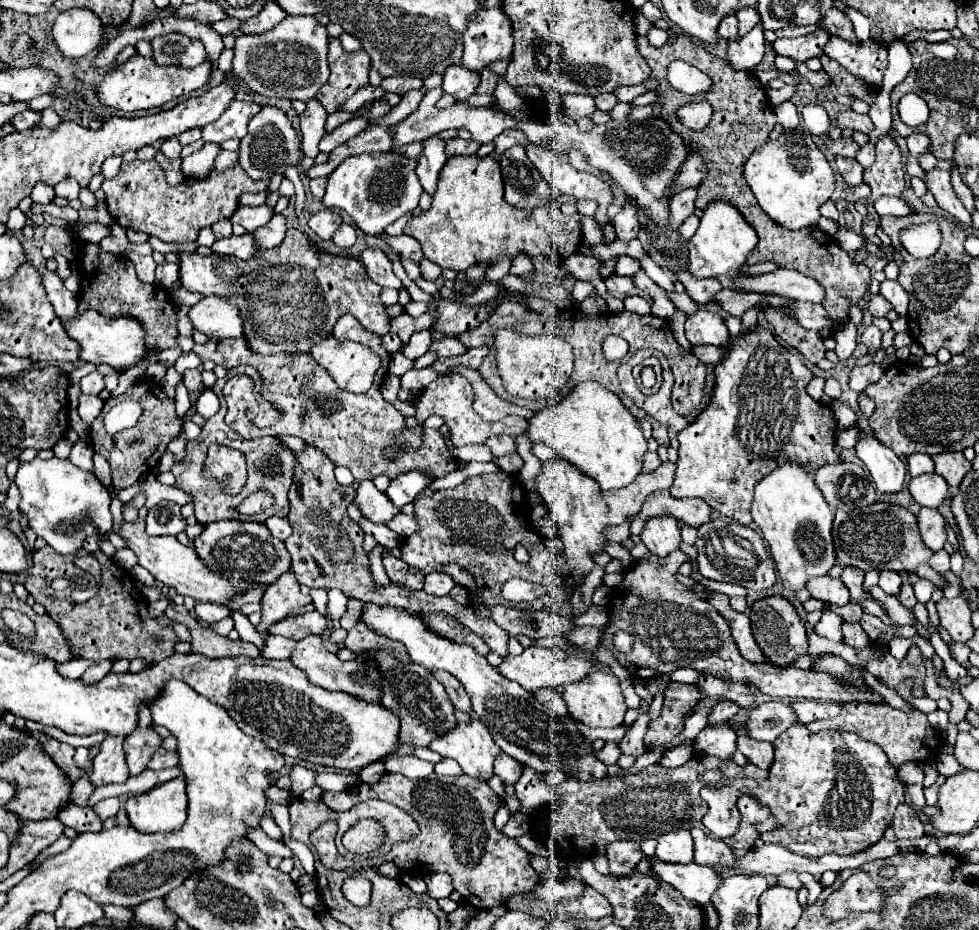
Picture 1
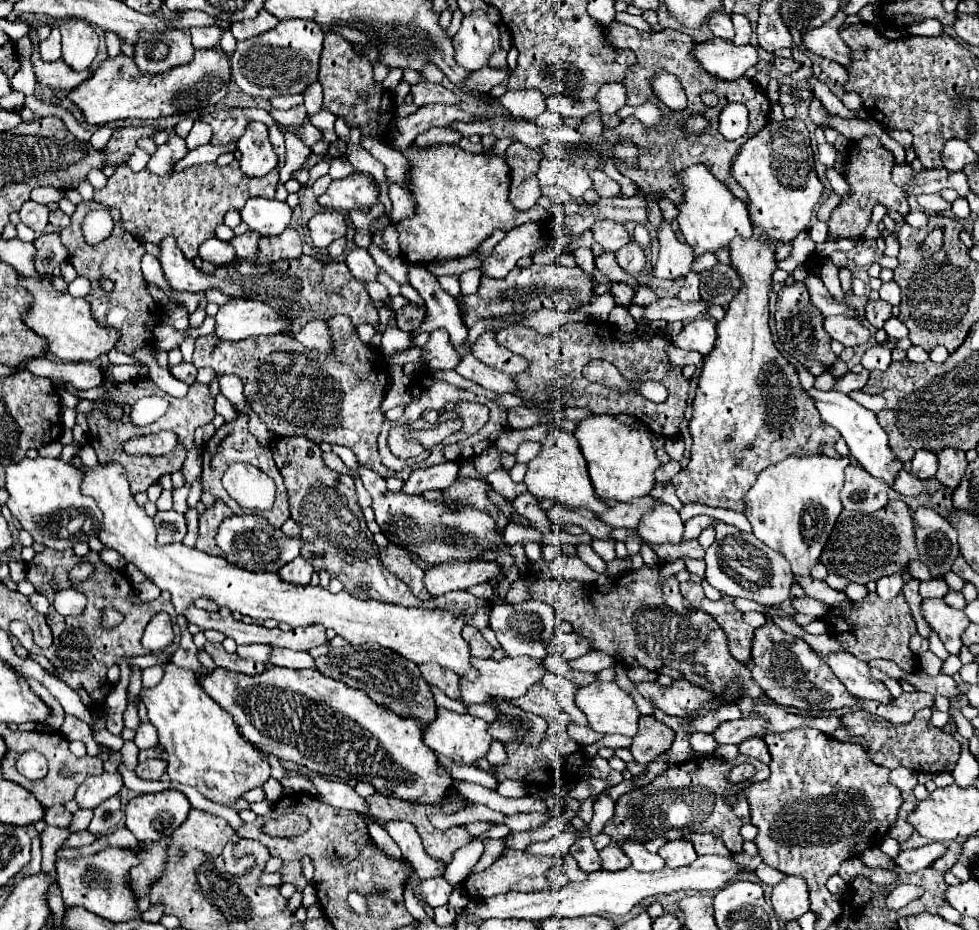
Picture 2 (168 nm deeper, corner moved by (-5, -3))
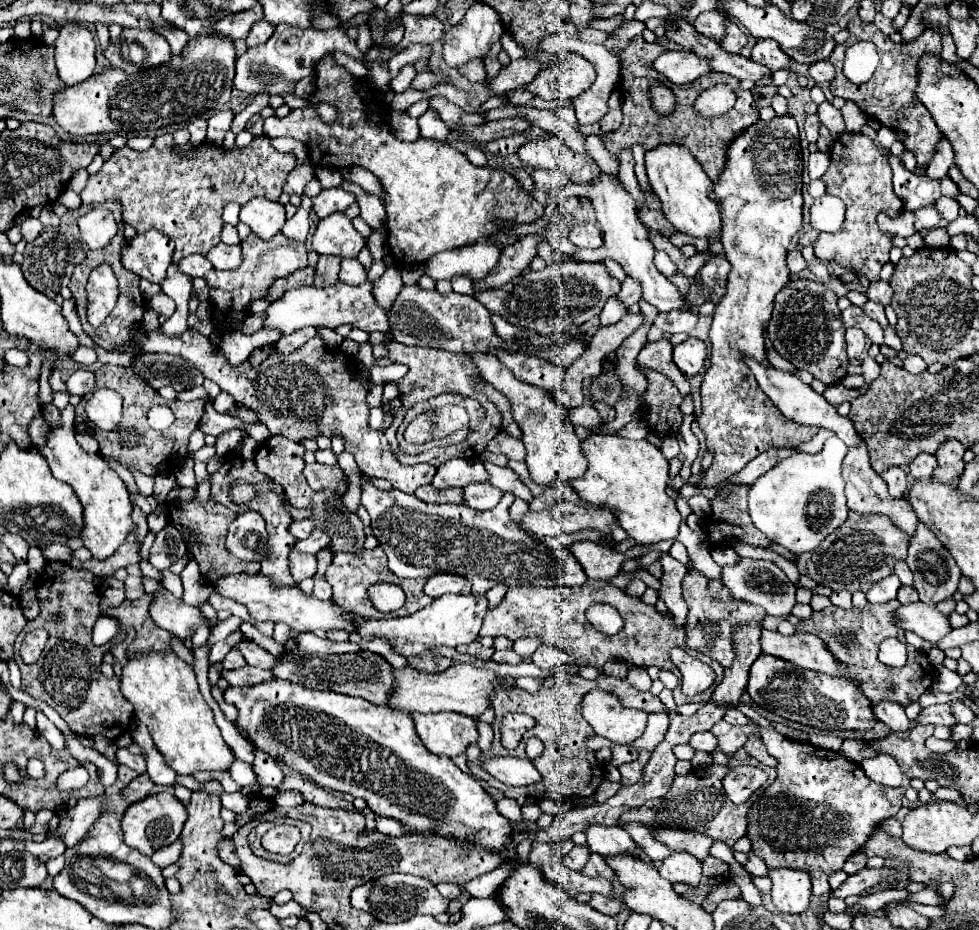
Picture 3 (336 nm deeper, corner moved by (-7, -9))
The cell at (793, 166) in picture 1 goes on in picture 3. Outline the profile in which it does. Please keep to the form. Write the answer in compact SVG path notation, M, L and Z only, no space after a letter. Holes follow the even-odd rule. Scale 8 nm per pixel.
M774 116L770 122L758 120L748 126L732 144L728 144L728 160L720 180L714 182L712 198L720 204L722 212L722 246L724 256L732 264L728 274L728 288L714 312L714 322L710 330L710 368L702 380L702 416L698 424L706 434L708 450L714 452L714 462L706 470L702 488L710 488L726 480L728 476L740 472L752 458L770 448L794 448L800 442L808 442L818 434L818 428L802 426L786 416L764 396L756 378L748 366L740 360L744 354L752 356L760 364L768 366L764 356L764 326L772 316L774 296L788 284L790 272L786 266L786 252L792 236L802 228L802 150L798 138L798 126L792 116Z

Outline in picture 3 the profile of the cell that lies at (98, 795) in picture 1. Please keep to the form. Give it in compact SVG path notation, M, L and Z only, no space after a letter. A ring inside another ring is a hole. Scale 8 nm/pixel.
M46 838L46 840L40 842L40 844L28 840L24 846L26 846L28 852L32 852L36 858L40 858L40 856L56 858L56 856L64 854L64 850L66 850L66 846L64 846L64 842L62 842L60 838Z

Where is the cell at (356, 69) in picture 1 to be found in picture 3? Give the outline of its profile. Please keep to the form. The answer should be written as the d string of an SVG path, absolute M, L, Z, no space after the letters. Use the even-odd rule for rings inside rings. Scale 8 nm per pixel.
M324 56L320 60L320 64L316 66L316 74L314 74L314 84L316 84L316 92L308 98L308 106L306 108L298 108L298 110L290 110L288 116L284 118L266 118L264 120L264 136L268 138L276 138L276 136L292 136L294 140L306 142L308 148L314 148L314 140L316 140L316 148L322 152L320 156L320 164L322 166L334 166L334 168L348 168L348 166L360 166L364 170L370 170L382 184L384 188L384 208L386 208L386 230L388 230L388 248L394 256L394 262L402 268L410 268L416 264L426 262L428 258L432 258L438 252L444 250L454 250L466 244L472 244L476 240L482 240L486 236L490 236L492 232L498 232L498 228L494 226L494 220L504 218L510 220L514 224L530 224L536 218L544 216L544 206L540 202L536 202L520 184L514 176L510 176L508 172L500 170L500 168L492 168L492 166L474 166L468 162L468 158L458 152L456 148L452 148L450 144L444 144L440 140L428 140L428 138L418 138L416 142L404 142L398 140L390 128L384 122L376 122L376 118L380 118L379 111L383 111L381 107L386 107L374 100L366 103L360 100L360 96L356 94L356 78L340 64L336 64L332 60L332 56ZM316 104L330 104L338 108L338 116L332 124L324 124L320 114L316 112Z

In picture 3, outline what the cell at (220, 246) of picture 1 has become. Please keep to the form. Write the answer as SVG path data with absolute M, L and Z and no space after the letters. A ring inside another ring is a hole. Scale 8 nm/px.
M202 254L186 256L186 258L184 258L184 260L180 260L180 264L178 264L178 270L180 270L180 272L184 272L186 276L190 276L190 278L204 276L210 268L212 268L212 264L210 264Z

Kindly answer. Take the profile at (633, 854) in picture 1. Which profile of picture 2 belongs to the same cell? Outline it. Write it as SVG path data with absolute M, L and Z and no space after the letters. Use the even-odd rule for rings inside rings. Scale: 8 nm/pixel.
M608 844L604 850L600 850L600 858L602 858L602 868L604 870L624 870L628 866L632 866L630 858L626 858L626 854L622 852L620 846L612 846Z

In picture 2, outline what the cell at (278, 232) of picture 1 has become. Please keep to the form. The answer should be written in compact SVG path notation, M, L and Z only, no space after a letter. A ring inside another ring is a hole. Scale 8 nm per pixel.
M248 230L242 236L234 236L230 242L234 244L236 256L238 258L252 258L258 250L258 238L262 238L262 234L254 234L252 230Z

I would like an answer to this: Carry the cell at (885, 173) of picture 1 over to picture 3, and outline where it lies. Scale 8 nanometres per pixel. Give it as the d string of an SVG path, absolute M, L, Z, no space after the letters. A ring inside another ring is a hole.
M842 134L834 140L834 144L830 146L830 166L826 170L826 174L822 176L824 184L826 184L826 192L832 196L838 196L844 200L846 204L846 220L842 224L842 230L838 230L838 234L820 234L818 240L814 242L814 256L826 262L836 262L840 266L846 268L858 268L870 282L880 278L880 268L884 262L888 262L888 254L892 250L892 234L886 234L878 228L876 218L878 214L886 214L890 218L896 218L904 212L904 206L900 202L900 198L894 194L892 190L892 170L888 168L888 160L878 152L878 148L874 146L874 142L864 136L864 134Z

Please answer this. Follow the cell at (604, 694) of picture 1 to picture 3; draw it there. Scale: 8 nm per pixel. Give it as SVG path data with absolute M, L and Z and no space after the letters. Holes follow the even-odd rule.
M592 690L582 702L584 720L598 736L614 744L632 744L646 728L646 712L624 708L614 696L602 690Z

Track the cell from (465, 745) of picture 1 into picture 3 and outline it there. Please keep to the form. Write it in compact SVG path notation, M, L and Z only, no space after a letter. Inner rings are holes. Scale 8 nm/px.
M412 714L416 734L424 742L424 746L438 756L454 758L462 754L472 742L478 742L476 720L464 714Z

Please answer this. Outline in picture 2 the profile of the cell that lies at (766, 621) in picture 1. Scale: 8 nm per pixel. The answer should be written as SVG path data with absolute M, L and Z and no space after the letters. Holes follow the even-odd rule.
M774 622L758 628L752 642L752 678L760 684L764 694L776 704L794 706L800 710L832 710L842 706L856 706L846 686L830 674L830 668L816 656L816 652L802 638L786 634Z

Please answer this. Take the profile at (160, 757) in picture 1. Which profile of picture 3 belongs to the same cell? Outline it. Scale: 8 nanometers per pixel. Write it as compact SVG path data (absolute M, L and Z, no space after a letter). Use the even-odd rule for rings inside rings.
M140 774L128 786L122 788L122 796L132 804L132 802L138 802L138 800L144 800L146 796L150 796L152 790L154 790L154 782L148 778L148 774Z

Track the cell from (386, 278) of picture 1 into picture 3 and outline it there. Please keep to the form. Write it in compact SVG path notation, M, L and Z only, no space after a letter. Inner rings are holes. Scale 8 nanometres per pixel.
M344 258L340 262L340 274L338 274L338 278L342 282L346 282L346 284L356 286L356 284L362 284L366 280L366 270L362 268L362 264L356 258Z

